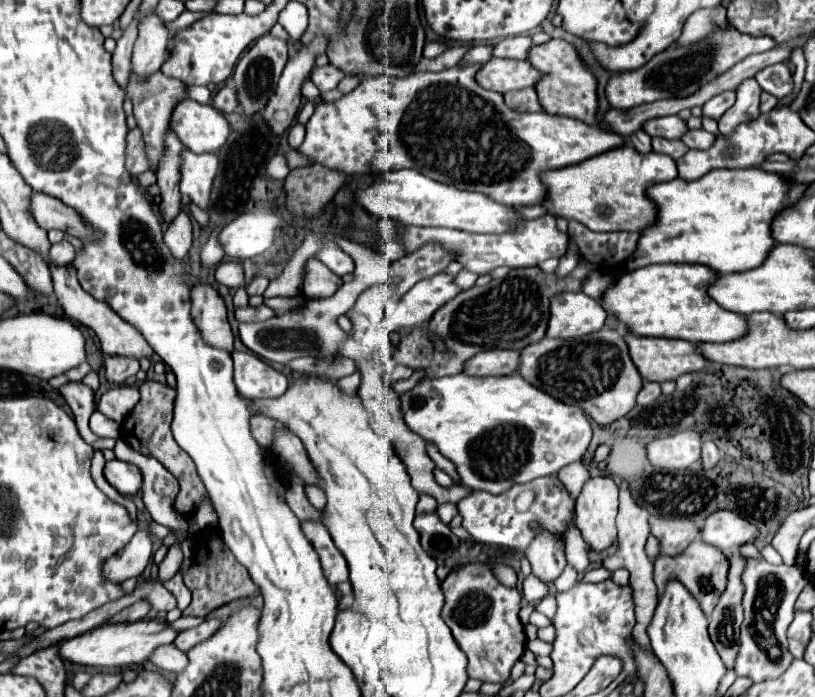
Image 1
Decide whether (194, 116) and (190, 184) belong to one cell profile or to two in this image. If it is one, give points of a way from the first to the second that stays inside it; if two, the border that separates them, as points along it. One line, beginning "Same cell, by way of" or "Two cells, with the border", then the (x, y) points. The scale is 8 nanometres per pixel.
Two cells, with the border (184, 149), (189, 149), (191, 150), (191, 152), (196, 152), (197, 154), (202, 154), (205, 152), (216, 153)

